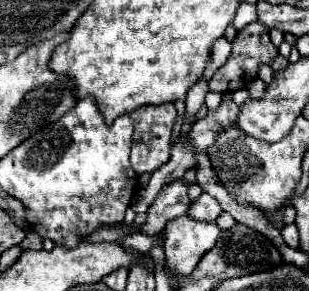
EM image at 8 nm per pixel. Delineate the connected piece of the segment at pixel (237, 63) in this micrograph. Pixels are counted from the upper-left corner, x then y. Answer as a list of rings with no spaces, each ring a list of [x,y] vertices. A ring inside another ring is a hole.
[[[260,21],[246,25],[232,41],[232,53],[224,67],[208,81],[210,91],[226,95],[248,87],[258,75],[258,65],[270,63],[276,55],[278,49],[272,45],[268,29]]]

